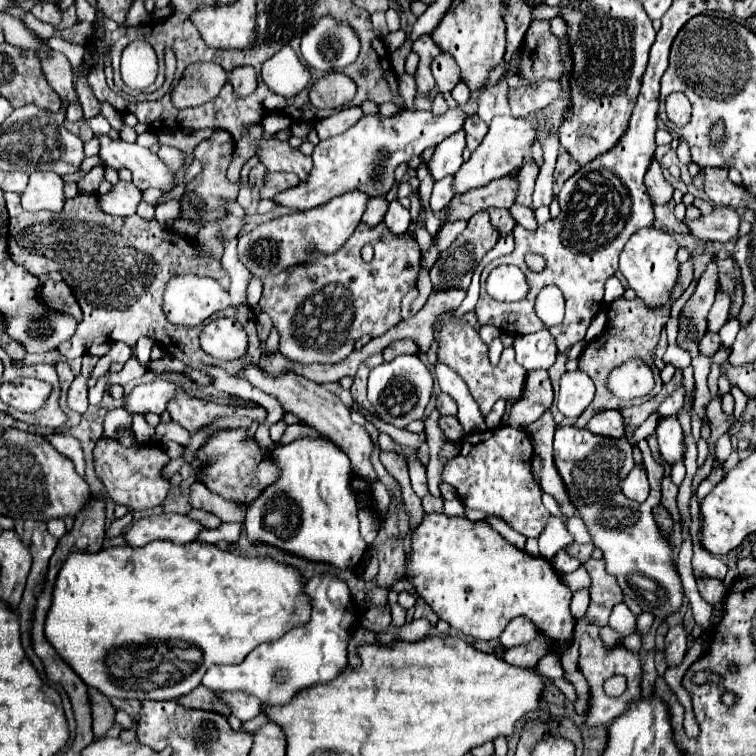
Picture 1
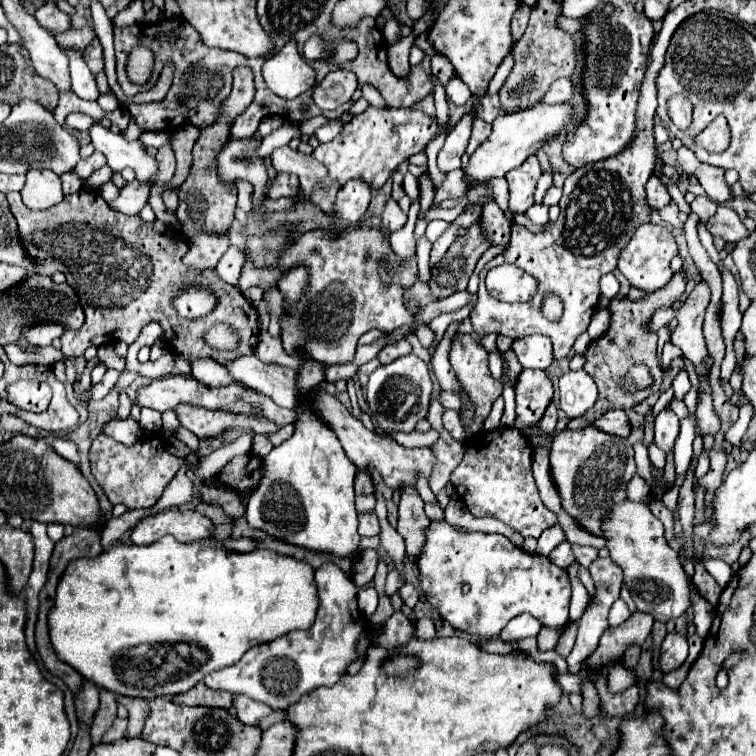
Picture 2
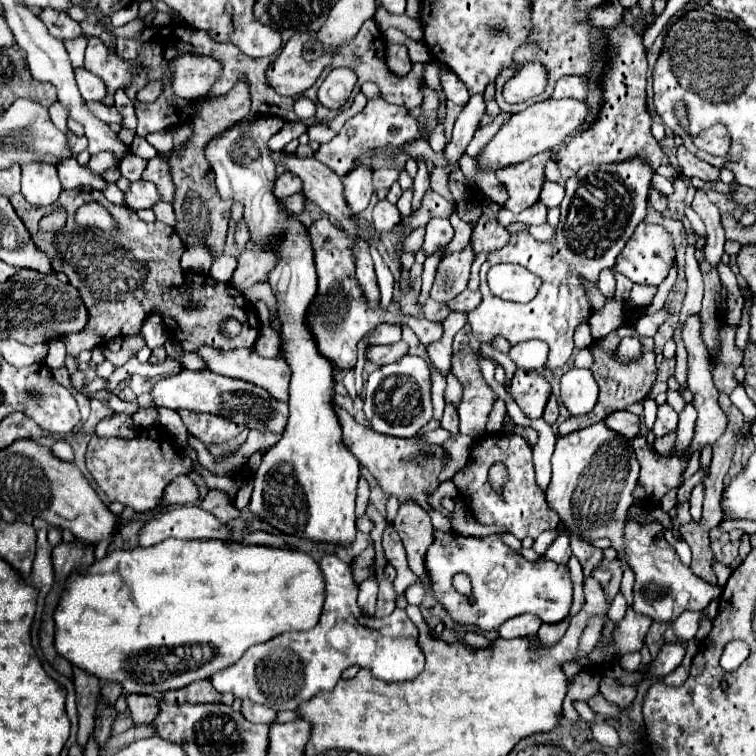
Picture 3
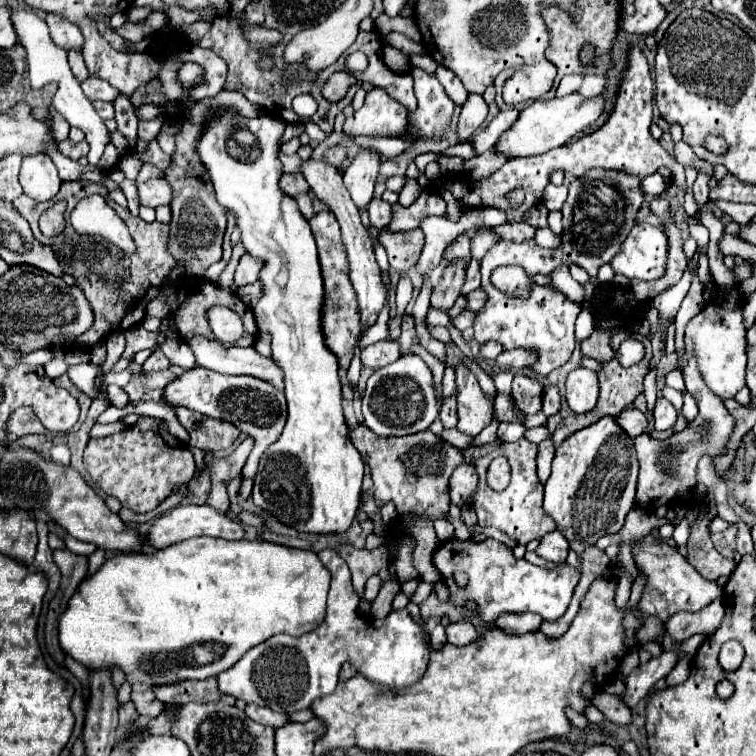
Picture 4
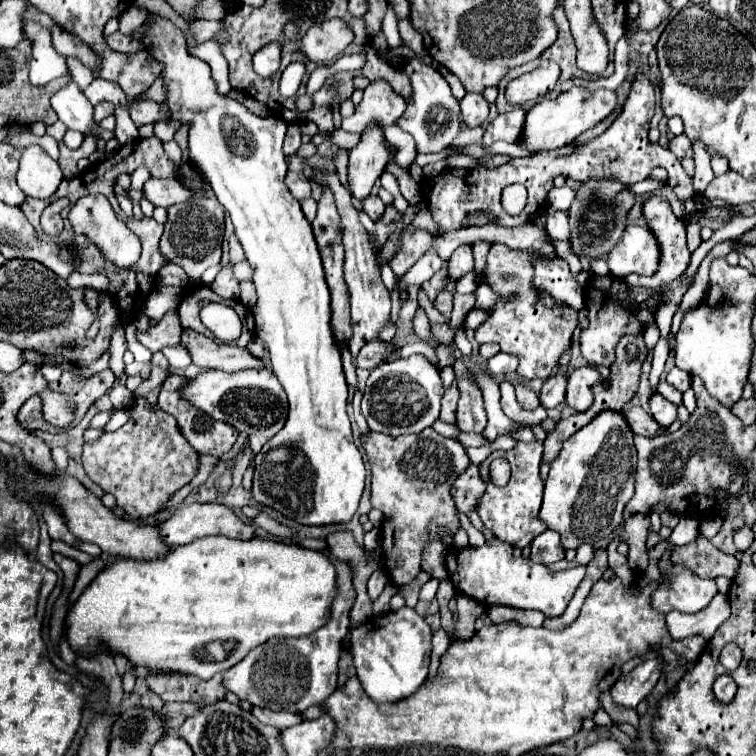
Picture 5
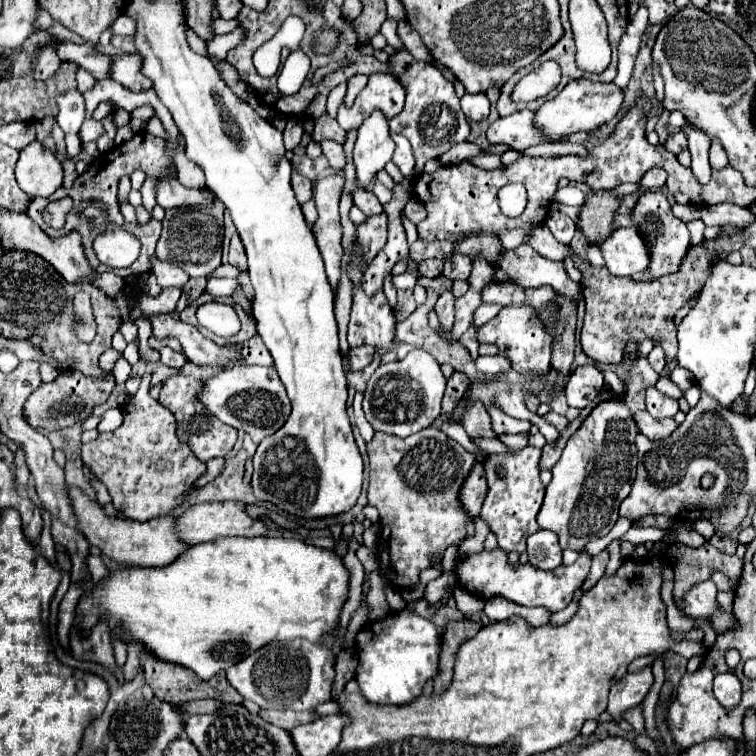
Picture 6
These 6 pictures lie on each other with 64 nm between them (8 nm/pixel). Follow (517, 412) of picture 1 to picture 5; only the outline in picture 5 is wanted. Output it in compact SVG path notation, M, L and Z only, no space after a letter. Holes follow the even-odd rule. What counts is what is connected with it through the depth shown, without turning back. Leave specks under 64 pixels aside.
M516 390L516 396L518 396L518 404L524 408L524 410L534 410L540 400L538 396L532 392L532 390Z

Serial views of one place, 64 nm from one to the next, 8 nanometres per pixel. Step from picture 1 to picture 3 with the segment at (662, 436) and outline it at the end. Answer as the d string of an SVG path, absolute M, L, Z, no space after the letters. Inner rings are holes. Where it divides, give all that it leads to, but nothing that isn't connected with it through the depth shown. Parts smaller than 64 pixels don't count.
M668 402L660 404L658 406L658 418L656 418L656 424L654 424L656 438L672 432L676 426L678 426L678 414L674 412L674 408Z

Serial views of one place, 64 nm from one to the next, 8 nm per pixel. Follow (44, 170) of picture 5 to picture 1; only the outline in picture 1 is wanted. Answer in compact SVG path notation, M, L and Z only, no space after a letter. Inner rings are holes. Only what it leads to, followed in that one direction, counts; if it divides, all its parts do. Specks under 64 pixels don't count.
M32 172L28 188L22 194L22 208L30 212L60 212L66 200L62 188L64 182L56 172Z

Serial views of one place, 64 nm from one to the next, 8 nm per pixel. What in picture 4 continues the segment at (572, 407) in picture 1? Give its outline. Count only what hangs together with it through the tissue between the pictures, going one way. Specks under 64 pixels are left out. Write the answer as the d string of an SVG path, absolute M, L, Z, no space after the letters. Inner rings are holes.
M576 368L568 374L564 398L572 412L584 414L596 406L598 374L588 368Z

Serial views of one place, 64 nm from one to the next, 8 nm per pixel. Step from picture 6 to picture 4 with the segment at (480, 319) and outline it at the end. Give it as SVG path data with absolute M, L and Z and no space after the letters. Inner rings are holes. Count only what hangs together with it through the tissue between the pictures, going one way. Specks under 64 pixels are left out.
M464 310L456 320L452 320L452 324L454 324L456 328L460 328L460 330L466 330L466 328L472 328L474 318L476 318L476 314L474 314L472 310Z

